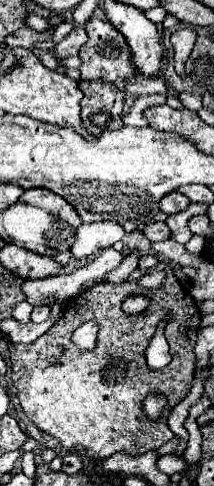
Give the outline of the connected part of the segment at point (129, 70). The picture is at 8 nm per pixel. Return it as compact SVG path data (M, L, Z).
M90 19L86 23L86 33L88 33L88 41L82 45L80 49L80 59L82 59L82 81L108 81L114 83L116 79L126 79L126 77L134 77L136 67L134 67L134 59L130 53L130 47L126 45L126 39L122 37L122 33L118 33L108 21L102 19Z

